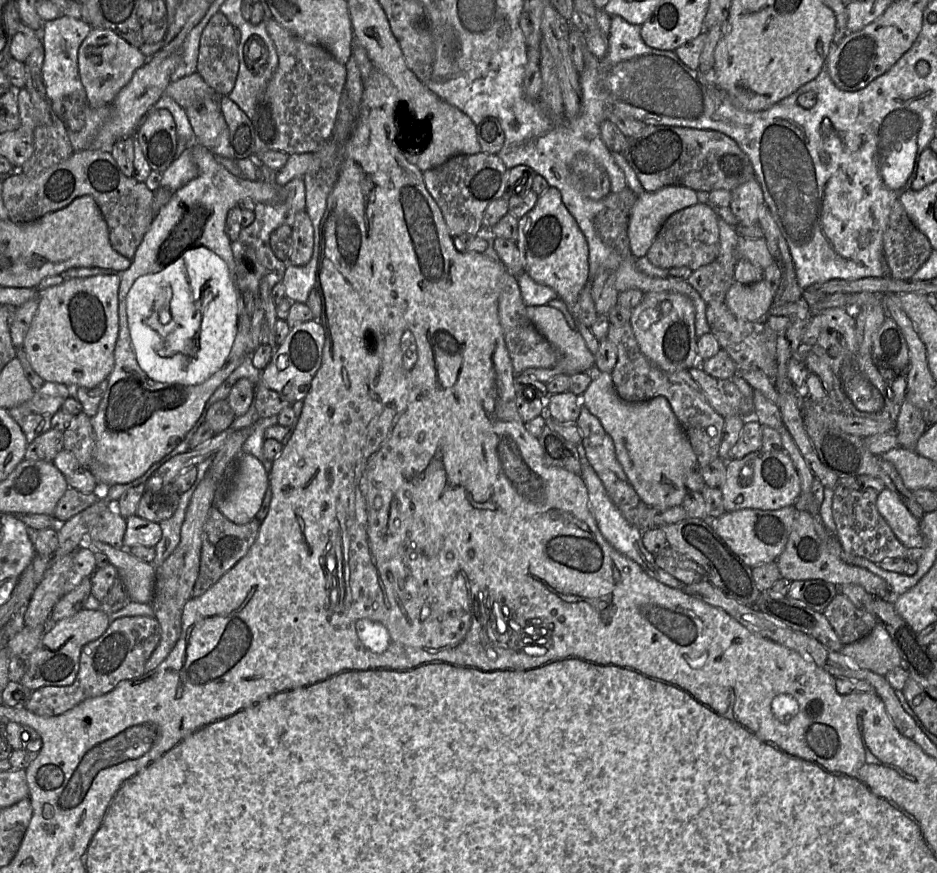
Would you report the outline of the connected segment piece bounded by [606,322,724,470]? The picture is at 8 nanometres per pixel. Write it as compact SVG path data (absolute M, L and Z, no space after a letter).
M630 322L621 327L609 325L607 337L617 348L617 362L611 372L614 390L627 403L637 403L656 396L665 397L679 424L687 435L700 470L718 457L724 418L709 404L688 370L665 371L654 365L641 352Z

